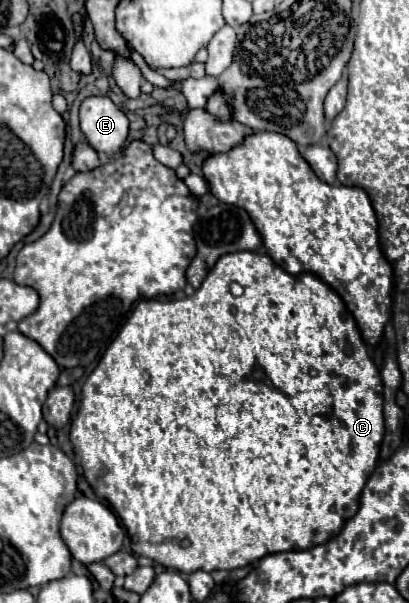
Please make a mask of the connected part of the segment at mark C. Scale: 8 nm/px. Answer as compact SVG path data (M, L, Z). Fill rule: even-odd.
M234 252L234 254L226 254L222 256L214 268L208 272L206 280L202 282L202 286L192 294L186 296L182 300L142 300L136 304L136 308L132 310L130 318L126 320L126 324L122 326L120 334L112 340L112 344L108 346L108 350L104 352L104 356L100 358L96 370L92 370L92 374L88 376L88 380L82 386L82 404L78 414L71 421L70 442L74 446L75 462L81 466L82 474L88 484L92 486L94 494L102 500L106 500L112 510L120 516L122 524L128 530L130 536L130 546L138 556L148 556L150 560L162 564L164 568L172 568L178 572L186 572L192 574L196 570L234 570L234 568L242 568L248 566L260 558L264 558L266 554L276 554L276 552L288 552L288 550L306 550L308 546L316 546L320 542L326 542L328 538L332 538L332 534L340 532L340 526L344 526L344 522L348 518L352 518L352 514L356 514L356 506L358 506L358 498L360 498L360 490L364 488L364 482L368 480L368 476L372 474L374 466L376 466L376 458L380 452L380 444L384 438L384 416L382 416L382 378L378 368L374 366L374 362L368 356L368 346L362 340L360 328L356 324L356 320L352 318L352 314L346 310L342 298L320 278L316 278L314 274L298 274L292 276L286 270L282 270L278 264L274 264L274 260L270 256L262 256L256 252ZM238 282L244 288L244 294L240 298L230 294L230 284Z

